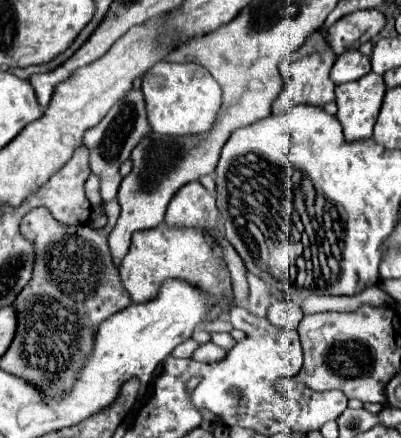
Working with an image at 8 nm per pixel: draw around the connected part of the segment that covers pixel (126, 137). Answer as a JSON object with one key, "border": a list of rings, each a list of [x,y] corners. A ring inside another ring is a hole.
{"border":[[[130,90],[126,92],[124,98],[120,98],[110,112],[94,126],[90,128],[84,138],[82,138],[82,146],[88,148],[90,152],[90,170],[92,174],[96,174],[100,178],[100,196],[104,202],[116,198],[120,182],[122,182],[122,174],[120,174],[120,164],[126,162],[132,154],[132,150],[138,146],[138,142],[148,136],[150,124],[146,118],[146,102],[144,102],[144,94],[142,90]]]}

